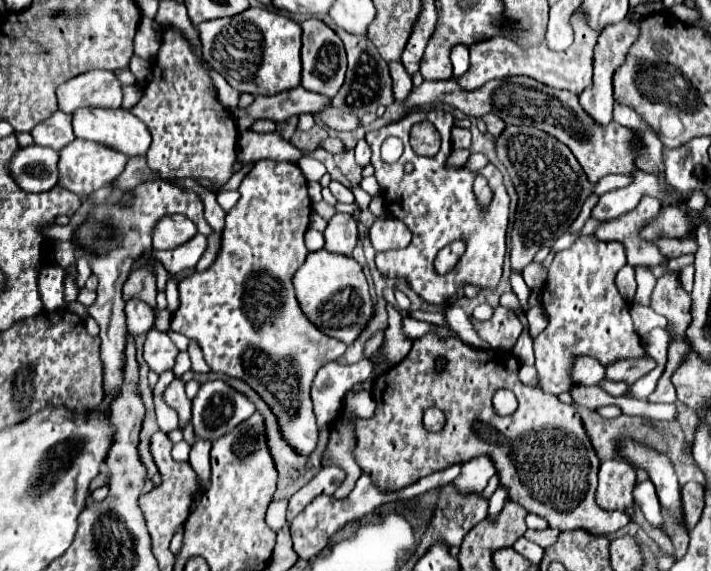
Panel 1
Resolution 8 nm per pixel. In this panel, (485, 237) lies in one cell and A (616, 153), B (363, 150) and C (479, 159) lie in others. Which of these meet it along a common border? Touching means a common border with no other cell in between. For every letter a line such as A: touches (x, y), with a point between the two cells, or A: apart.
A: touches (426, 107)
B: touches (369, 148)
C: touches (473, 170)

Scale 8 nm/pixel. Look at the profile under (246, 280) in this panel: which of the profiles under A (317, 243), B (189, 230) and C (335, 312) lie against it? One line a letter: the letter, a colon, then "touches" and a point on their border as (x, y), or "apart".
A: touches (304, 240)
B: apart
C: touches (305, 313)

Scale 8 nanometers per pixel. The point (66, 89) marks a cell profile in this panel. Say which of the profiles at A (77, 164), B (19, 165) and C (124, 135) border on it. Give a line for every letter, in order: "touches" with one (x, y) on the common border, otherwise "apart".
A: apart
B: apart
C: touches (95, 106)

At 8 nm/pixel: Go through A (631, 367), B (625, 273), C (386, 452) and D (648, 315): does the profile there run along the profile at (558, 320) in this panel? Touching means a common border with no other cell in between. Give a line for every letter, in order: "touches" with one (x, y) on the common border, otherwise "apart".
A: touches (624, 359)
B: touches (617, 287)
C: touches (547, 392)
D: touches (635, 329)

